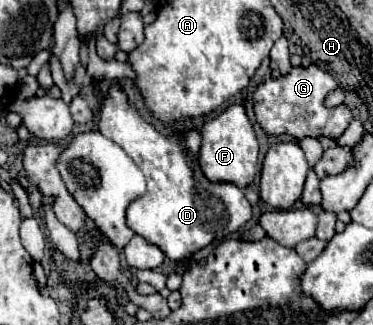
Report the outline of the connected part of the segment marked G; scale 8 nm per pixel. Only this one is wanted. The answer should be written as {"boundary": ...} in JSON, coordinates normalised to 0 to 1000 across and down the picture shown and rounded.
{"boundary":[[[850,200],[786,206],[769,231],[753,231],[748,243],[721,243],[684,274],[678,335],[689,354],[689,378],[716,415],[780,415],[791,428],[877,422],[903,434],[930,397],[946,354],[930,323],[871,329],[871,298],[898,274],[903,249]]]}

